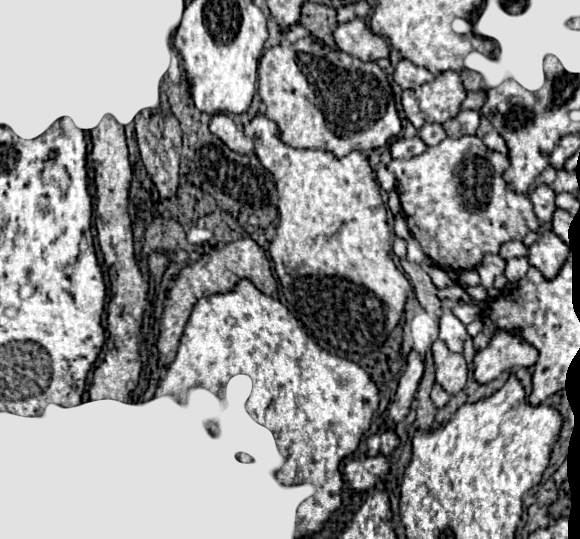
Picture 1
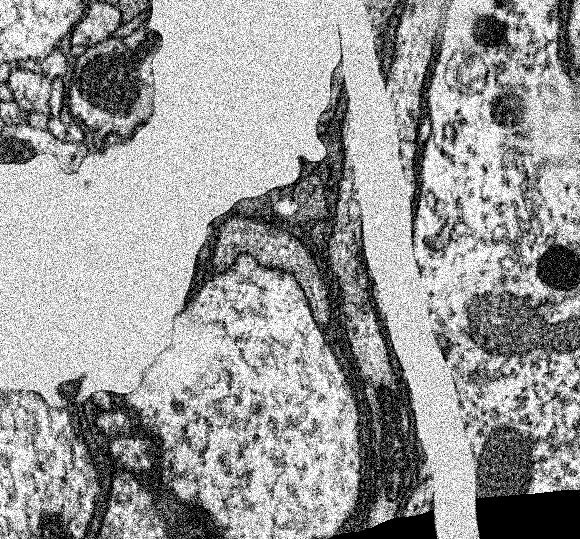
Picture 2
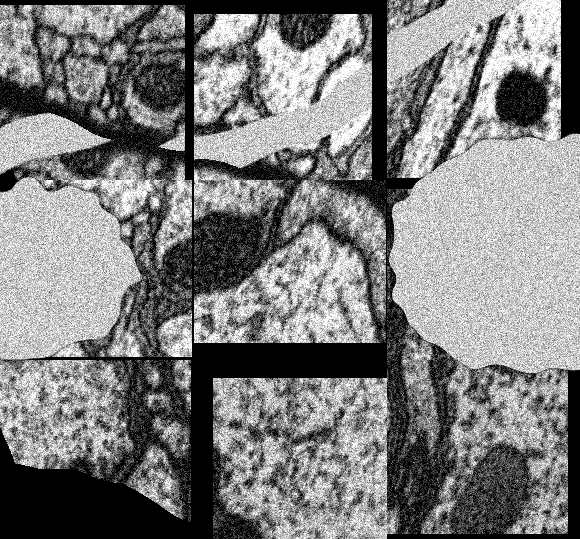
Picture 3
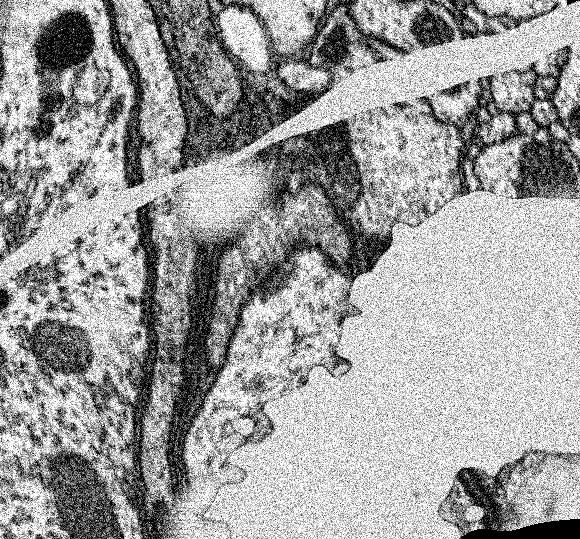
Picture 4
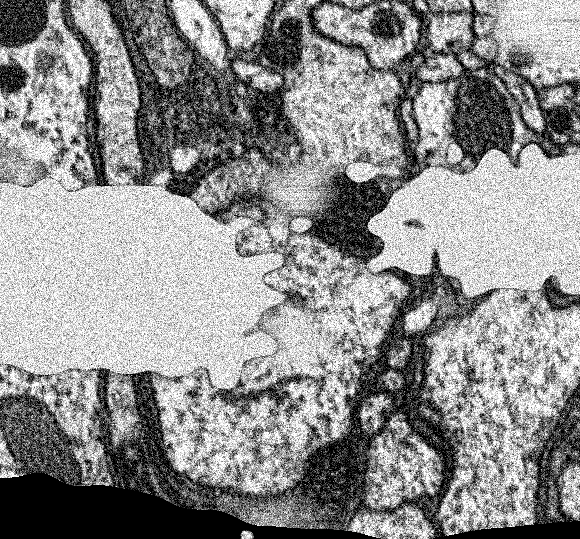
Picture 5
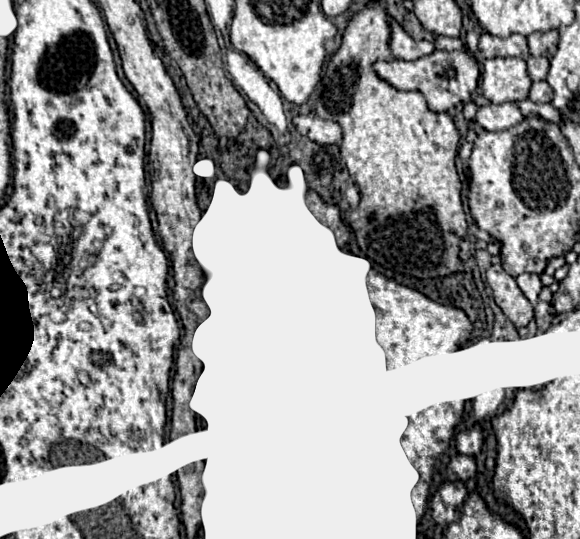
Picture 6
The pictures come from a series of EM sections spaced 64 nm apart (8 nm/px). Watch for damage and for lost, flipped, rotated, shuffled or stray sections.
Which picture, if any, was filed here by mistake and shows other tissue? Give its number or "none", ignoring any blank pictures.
none

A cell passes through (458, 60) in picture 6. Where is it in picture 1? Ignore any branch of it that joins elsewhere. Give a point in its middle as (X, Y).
(323, 99)

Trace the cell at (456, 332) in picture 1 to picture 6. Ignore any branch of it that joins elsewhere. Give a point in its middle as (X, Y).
(530, 284)

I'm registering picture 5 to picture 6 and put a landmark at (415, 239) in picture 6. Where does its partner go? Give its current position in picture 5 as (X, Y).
(358, 197)

